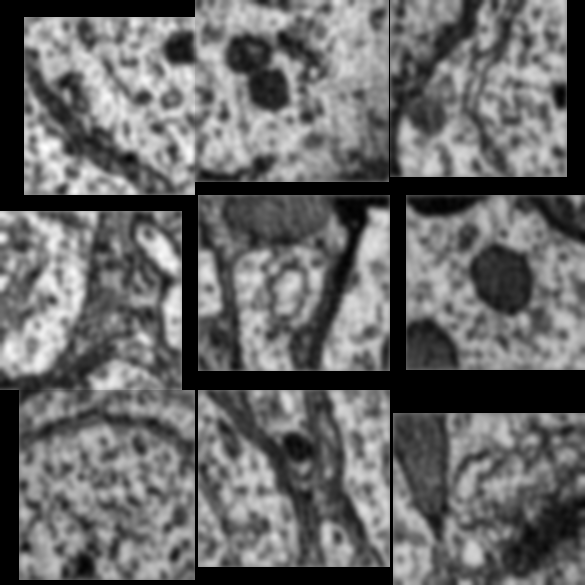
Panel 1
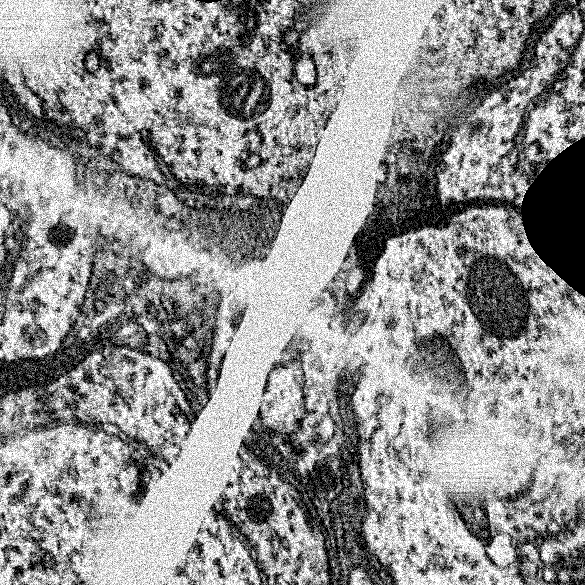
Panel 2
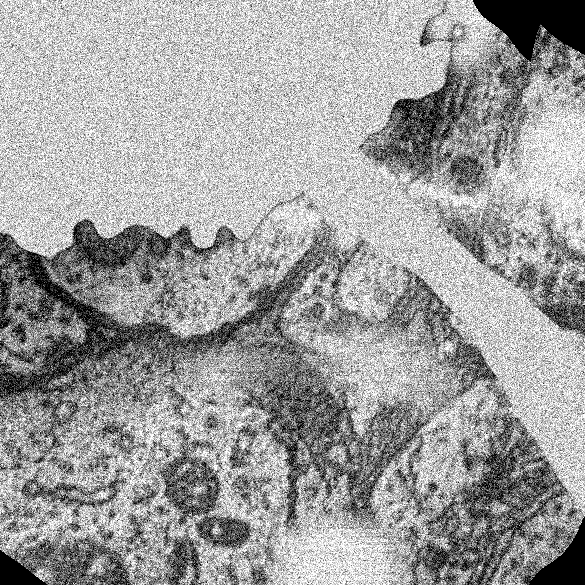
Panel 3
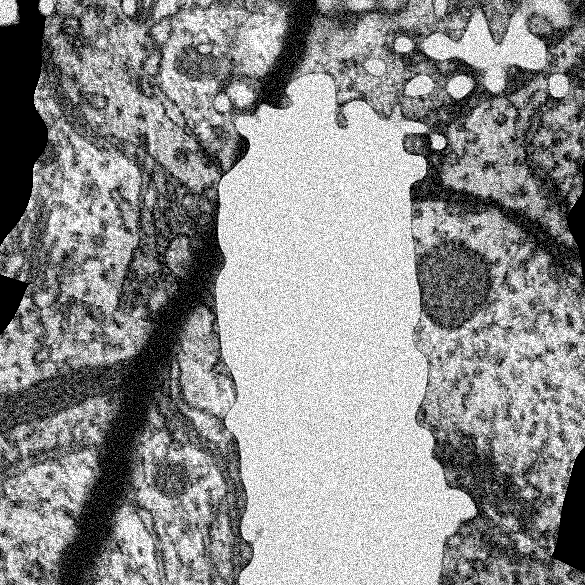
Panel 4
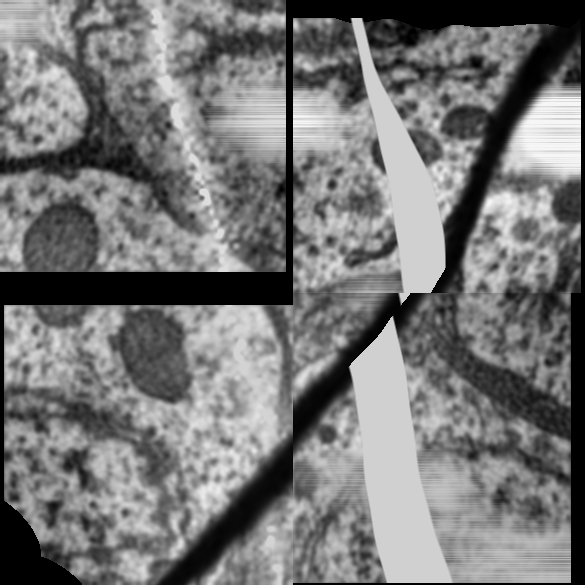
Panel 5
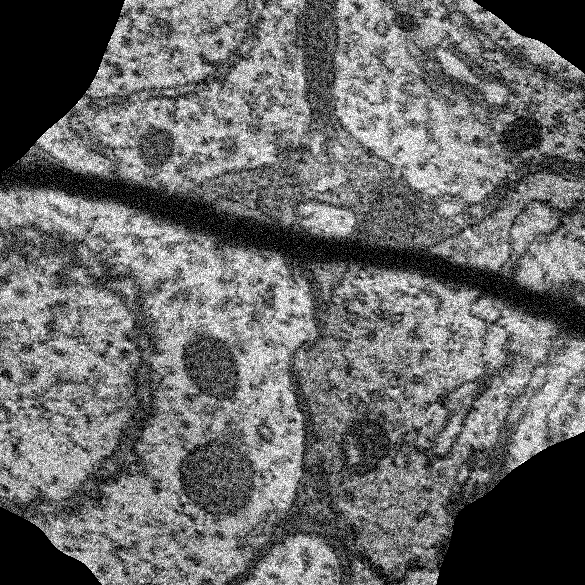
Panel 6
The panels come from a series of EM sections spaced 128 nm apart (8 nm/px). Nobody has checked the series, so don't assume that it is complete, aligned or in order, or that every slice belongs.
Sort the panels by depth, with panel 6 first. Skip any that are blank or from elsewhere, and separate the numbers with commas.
6, 5, 4, 3, 2, 1

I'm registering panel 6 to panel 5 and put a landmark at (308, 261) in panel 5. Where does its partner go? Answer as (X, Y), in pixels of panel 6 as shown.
(380, 291)

